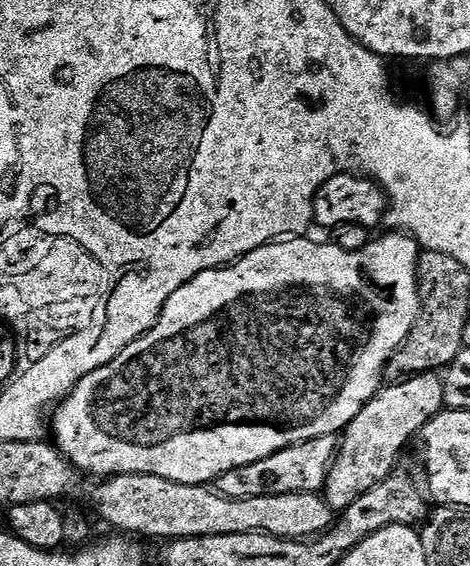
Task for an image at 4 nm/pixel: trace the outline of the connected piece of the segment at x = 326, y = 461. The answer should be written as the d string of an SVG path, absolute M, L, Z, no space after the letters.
M321 436L296 446L288 446L260 462L248 462L248 466L236 466L228 474L220 474L216 481L216 490L228 498L264 498L268 494L300 494L301 492L321 493L334 457L338 455L339 437Z

